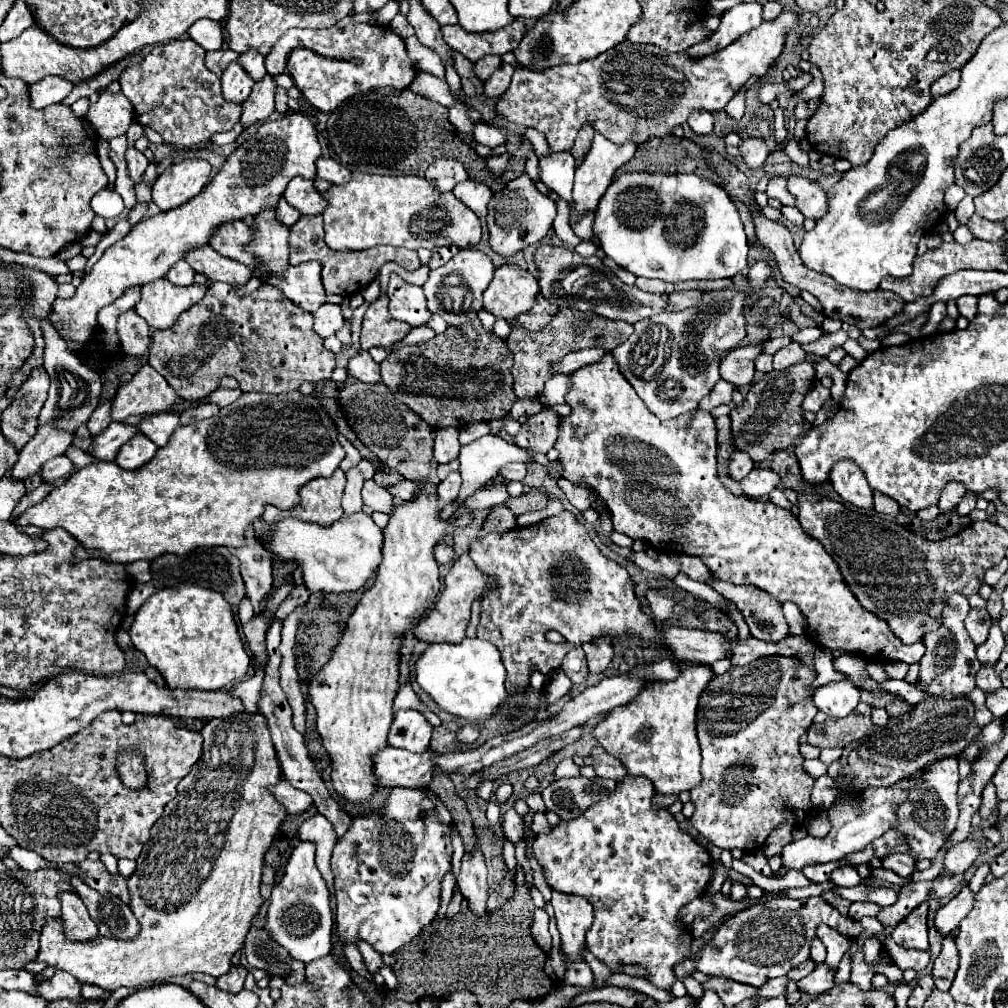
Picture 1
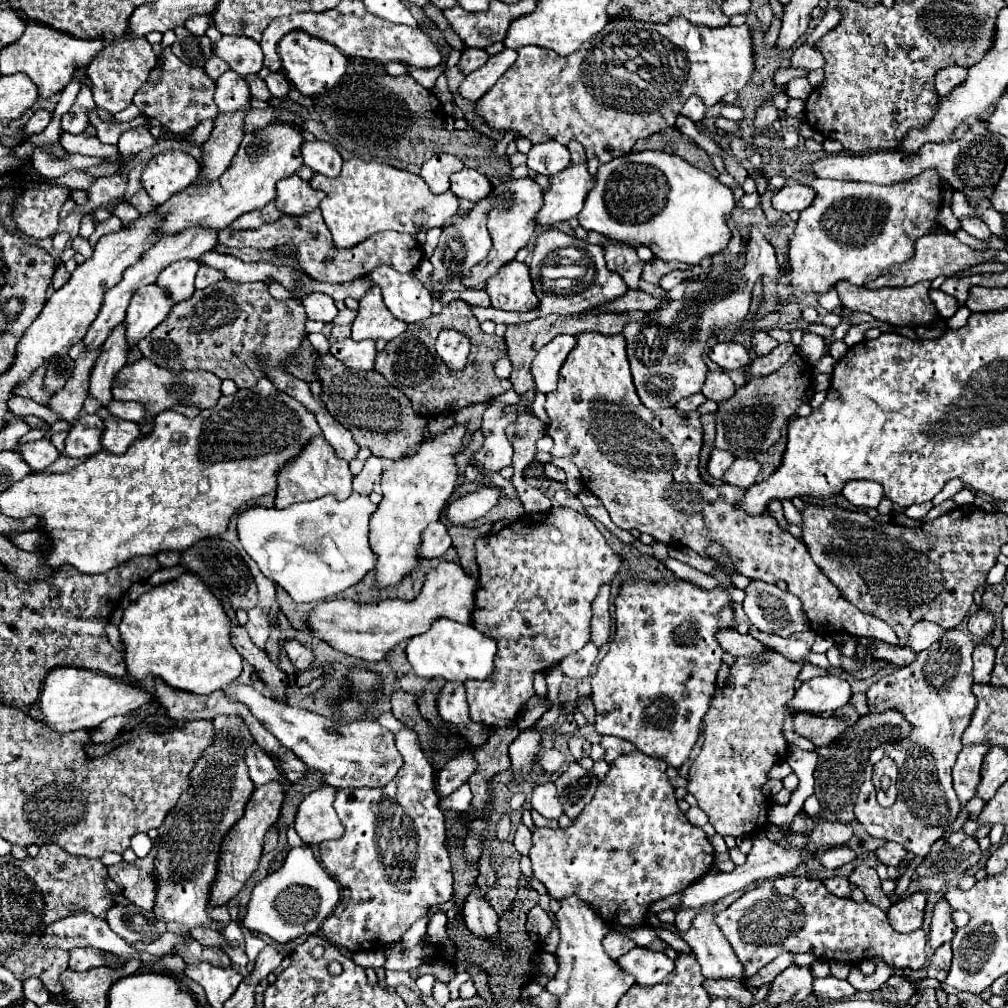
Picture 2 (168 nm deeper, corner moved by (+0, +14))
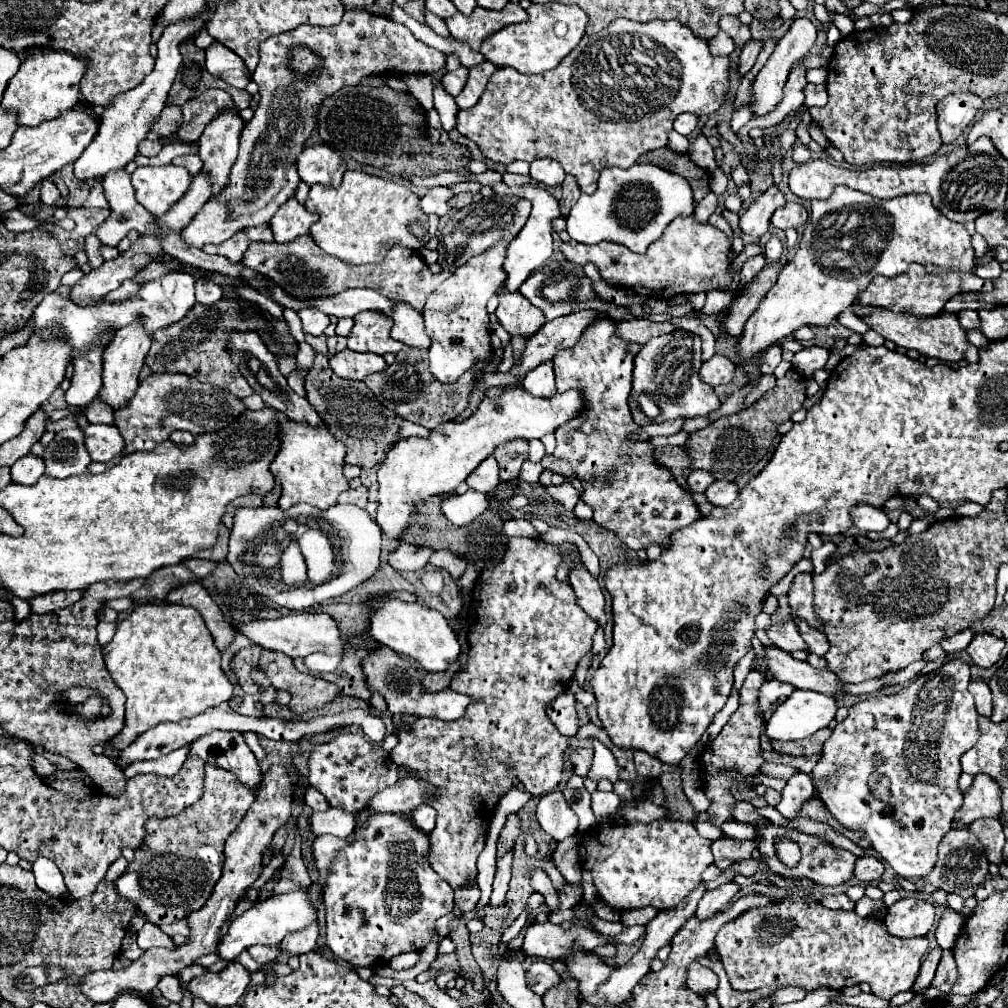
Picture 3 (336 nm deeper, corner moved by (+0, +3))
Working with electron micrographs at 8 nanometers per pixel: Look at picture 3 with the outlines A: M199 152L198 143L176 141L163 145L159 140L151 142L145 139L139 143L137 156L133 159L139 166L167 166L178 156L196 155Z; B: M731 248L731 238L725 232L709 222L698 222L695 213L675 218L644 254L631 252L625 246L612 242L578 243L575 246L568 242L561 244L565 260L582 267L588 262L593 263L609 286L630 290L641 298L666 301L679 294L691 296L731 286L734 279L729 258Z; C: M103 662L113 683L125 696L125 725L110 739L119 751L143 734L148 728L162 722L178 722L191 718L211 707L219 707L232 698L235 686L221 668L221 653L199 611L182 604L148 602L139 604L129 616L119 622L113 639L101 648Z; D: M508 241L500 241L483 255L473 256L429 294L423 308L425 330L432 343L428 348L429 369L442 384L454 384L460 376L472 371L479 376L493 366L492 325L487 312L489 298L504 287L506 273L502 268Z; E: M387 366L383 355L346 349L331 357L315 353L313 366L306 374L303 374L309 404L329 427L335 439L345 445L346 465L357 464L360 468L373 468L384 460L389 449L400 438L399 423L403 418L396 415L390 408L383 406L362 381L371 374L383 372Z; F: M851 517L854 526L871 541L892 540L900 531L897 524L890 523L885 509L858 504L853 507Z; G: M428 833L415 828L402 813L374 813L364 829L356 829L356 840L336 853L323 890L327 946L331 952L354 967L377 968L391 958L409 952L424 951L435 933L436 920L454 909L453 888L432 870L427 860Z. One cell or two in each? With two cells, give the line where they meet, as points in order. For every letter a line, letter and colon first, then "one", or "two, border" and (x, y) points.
A: two, border (163, 145), (154, 156), (138, 153)
B: one
C: one
D: one
E: two, border (329, 357), (328, 364), (337, 375), (361, 381)
F: two, border (890, 523), (883, 531), (869, 531), (865, 534)
G: one

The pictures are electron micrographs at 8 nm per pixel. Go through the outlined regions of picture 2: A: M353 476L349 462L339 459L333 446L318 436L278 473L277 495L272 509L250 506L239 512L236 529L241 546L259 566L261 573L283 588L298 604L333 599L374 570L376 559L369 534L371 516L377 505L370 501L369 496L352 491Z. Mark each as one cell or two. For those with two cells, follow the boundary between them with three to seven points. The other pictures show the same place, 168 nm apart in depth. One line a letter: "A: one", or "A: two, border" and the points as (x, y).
A: two, border (352, 492), (342, 500), (327, 494), (319, 498), (294, 502), (284, 508), (274, 507)

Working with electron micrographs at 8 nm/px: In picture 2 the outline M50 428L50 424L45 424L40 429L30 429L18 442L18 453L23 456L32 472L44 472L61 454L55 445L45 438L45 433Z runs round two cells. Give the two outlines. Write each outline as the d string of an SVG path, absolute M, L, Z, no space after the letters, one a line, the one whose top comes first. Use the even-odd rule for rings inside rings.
M45 424L42 428L40 429L30 429L28 433L26 433L23 437L18 442L18 448L22 447L25 443L28 443L29 440L35 441L39 439L45 438L45 433L50 429L50 424Z
M47 438L30 441L18 448L24 462L31 467L32 472L44 472L54 461L57 461L60 451Z

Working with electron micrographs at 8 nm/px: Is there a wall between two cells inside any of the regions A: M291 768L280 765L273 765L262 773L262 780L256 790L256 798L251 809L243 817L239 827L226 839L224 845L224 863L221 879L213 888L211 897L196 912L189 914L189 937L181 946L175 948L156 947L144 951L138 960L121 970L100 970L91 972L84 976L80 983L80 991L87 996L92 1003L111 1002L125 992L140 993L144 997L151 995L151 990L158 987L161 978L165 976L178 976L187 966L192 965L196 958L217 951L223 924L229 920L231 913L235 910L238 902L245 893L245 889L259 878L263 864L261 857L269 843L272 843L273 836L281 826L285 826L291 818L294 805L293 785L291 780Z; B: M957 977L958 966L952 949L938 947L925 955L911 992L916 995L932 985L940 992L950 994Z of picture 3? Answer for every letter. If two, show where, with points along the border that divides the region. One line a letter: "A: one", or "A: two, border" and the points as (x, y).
A: one
B: two, border (942, 949), (932, 978), (932, 984)

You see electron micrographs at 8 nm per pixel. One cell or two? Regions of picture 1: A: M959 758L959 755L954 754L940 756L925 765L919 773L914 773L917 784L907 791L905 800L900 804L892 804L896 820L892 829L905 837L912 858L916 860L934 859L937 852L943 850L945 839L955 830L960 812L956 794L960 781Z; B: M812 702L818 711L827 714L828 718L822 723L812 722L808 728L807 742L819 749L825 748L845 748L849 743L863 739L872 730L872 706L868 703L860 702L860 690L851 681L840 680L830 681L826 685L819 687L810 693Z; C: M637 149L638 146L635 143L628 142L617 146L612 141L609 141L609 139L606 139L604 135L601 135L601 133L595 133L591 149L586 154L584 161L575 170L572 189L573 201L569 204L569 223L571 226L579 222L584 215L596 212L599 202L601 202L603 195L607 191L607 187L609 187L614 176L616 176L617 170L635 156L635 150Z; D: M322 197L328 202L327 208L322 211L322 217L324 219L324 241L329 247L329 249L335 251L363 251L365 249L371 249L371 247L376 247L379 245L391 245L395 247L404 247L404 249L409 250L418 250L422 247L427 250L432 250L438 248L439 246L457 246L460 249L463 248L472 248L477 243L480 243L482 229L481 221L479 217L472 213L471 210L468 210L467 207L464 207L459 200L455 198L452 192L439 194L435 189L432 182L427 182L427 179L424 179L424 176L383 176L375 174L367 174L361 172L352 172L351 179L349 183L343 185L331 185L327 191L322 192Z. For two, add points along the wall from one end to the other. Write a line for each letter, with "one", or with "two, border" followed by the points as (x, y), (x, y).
A: one
B: two, border (859, 701), (846, 717), (828, 718)
C: one
D: one

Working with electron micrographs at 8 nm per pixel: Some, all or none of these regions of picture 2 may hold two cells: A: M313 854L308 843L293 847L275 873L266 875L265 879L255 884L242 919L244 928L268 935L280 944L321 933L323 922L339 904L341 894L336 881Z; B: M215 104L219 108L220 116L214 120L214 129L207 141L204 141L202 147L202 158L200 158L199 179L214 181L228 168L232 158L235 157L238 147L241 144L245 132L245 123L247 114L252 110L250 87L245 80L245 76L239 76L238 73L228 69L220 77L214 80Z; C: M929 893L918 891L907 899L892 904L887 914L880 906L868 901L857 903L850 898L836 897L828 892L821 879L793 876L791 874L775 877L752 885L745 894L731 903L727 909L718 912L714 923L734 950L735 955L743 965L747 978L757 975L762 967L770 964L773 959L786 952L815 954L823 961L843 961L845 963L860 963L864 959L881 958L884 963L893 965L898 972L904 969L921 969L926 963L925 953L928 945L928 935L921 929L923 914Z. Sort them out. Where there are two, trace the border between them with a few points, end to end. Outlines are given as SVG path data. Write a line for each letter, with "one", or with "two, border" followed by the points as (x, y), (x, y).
A: one
B: two, border (250, 100), (244, 107), (236, 111), (220, 114)
C: two, border (887, 914), (888, 922), (898, 932), (906, 933), (918, 928), (920, 929)

